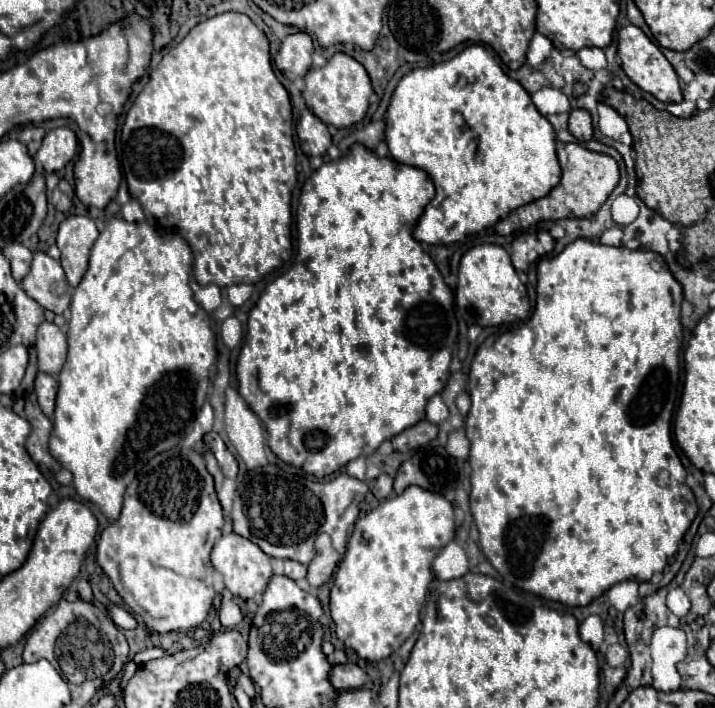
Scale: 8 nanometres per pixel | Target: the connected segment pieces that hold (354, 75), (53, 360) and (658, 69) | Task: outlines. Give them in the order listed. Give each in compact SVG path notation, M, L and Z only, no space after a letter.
M334 54L326 66L322 68L310 68L304 76L304 100L306 106L314 116L318 116L324 124L330 124L334 128L348 128L352 124L358 124L368 110L368 98L372 94L368 72L360 62L356 62L352 56L346 54Z
M42 322L38 326L36 336L36 352L38 352L38 370L50 376L56 376L66 360L66 334L54 322Z
M630 24L630 26L620 28L620 32L618 32L618 56L622 60L622 70L636 86L650 92L660 102L680 102L682 100L678 74L674 72L672 64L664 58L660 48L654 42L650 42L650 38L638 26Z

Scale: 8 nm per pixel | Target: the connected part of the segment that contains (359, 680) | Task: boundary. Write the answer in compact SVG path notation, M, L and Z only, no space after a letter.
M336 664L330 668L330 684L338 690L338 692L344 692L344 690L352 690L352 688L360 688L364 686L364 682L368 680L366 672L356 666L356 664Z

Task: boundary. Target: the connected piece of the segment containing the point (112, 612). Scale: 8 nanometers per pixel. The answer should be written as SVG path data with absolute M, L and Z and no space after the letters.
M110 604L110 606L106 606L106 610L108 610L108 616L110 616L110 620L118 626L118 628L136 628L136 620L134 620L134 616L128 612L128 610L124 610L122 606L118 606L118 604Z

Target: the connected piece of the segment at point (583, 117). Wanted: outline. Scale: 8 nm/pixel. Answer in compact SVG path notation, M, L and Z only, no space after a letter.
M572 110L568 120L568 130L578 142L588 142L592 138L592 120L586 110Z

